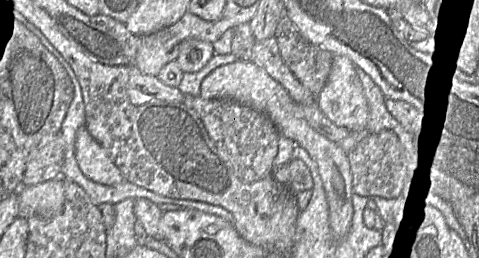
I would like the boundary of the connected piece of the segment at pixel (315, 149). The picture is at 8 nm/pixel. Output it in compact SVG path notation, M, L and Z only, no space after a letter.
M237 60L216 68L201 84L200 96L204 99L231 99L266 114L281 135L301 145L317 162L320 177L329 203L330 224L337 239L343 239L352 224L354 208L352 196L352 173L347 153L337 142L331 141L316 131L303 117L300 104L296 103L288 91L272 78L264 68L252 60Z

